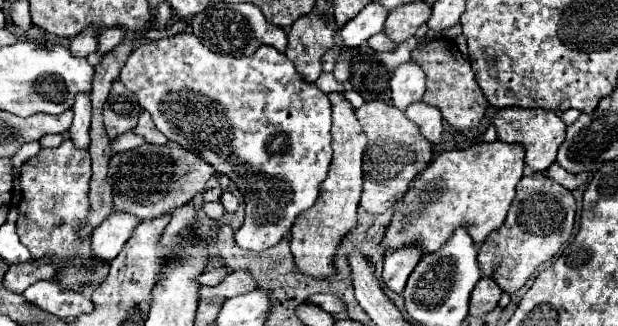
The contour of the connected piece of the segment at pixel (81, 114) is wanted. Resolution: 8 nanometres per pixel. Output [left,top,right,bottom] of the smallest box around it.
[68,94,90,150]

